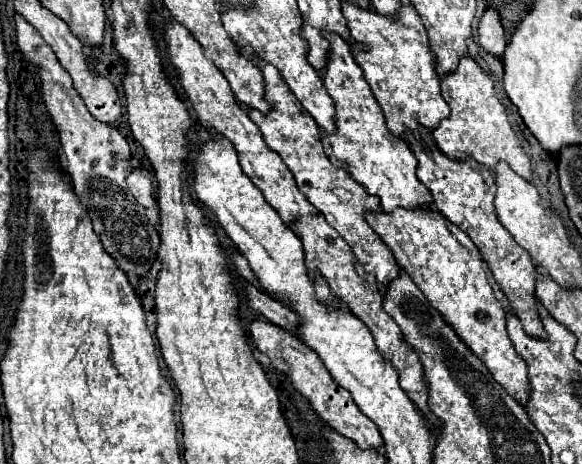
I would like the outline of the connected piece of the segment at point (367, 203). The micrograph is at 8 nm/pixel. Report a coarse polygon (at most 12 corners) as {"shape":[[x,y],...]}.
{"shape":[[271,63],[269,113],[247,109],[299,191],[347,241],[381,293],[397,277],[369,229],[379,197],[323,153],[319,127]]}

